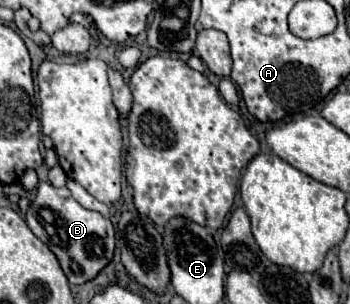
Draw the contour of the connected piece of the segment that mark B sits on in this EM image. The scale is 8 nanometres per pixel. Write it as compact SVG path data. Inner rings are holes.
M39 183L35 191L35 199L25 213L29 229L49 245L49 249L57 255L63 273L67 275L71 285L81 285L97 277L107 263L113 259L115 251L115 229L113 223L97 211L85 209L77 203L67 187L53 187L51 183Z

